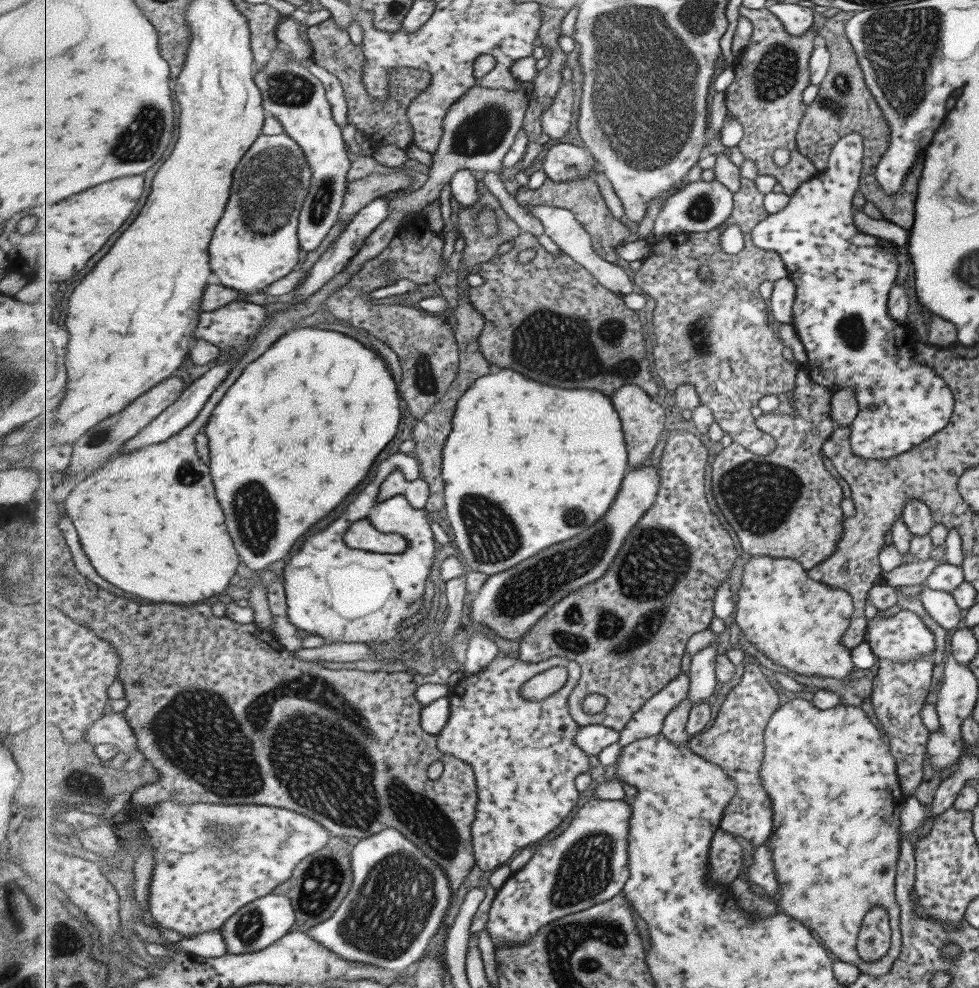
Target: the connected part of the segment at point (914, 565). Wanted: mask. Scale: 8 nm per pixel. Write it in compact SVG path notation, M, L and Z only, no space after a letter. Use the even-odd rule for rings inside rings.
M928 558L924 561L913 561L911 563L901 564L889 572L882 572L882 570L880 570L877 582L881 586L890 587L919 584L926 580L927 575L934 566L942 562L942 560Z

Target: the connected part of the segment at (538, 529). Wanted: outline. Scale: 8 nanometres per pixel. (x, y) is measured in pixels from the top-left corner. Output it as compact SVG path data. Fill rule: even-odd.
M507 368L496 369L492 374L479 378L471 385L465 394L459 399L452 431L446 440L442 458L442 477L446 481L446 509L447 519L454 531L454 542L466 560L469 571L483 571L492 576L517 566L519 562L539 554L541 550L553 546L555 542L565 542L581 532L585 532L591 524L595 524L599 518L607 514L611 504L615 502L619 488L623 484L623 478L627 474L629 458L627 458L626 434L623 430L622 418L615 408L610 395L603 391L591 390L567 390L567 388L555 388L545 386L541 382L535 382L515 370Z

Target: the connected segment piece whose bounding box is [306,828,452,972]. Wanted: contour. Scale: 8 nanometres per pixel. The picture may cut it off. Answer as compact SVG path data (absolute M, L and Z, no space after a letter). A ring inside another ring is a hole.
M396 828L361 840L353 850L351 864L357 874L351 894L335 916L306 933L351 962L399 972L420 962L452 902L446 872Z

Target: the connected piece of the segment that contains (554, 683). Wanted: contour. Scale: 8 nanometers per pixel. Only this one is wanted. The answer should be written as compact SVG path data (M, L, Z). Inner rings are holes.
M556 666L547 672L534 676L524 684L521 694L528 699L538 701L561 690L568 679L568 670L564 666Z

